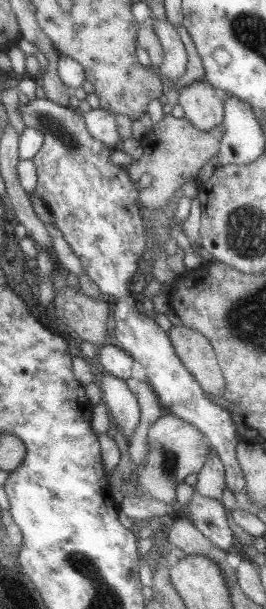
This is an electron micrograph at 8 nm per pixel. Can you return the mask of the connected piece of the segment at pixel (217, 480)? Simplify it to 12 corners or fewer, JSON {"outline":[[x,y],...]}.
{"outline":[[210,448],[196,474],[194,490],[205,498],[220,500],[224,467]]}

